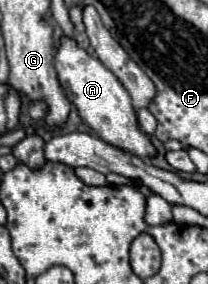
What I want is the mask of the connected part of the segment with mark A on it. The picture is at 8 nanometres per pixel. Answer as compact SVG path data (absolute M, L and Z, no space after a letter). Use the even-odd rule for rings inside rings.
M64 36L54 60L56 60L56 72L62 84L62 90L66 92L68 100L76 106L80 118L88 124L88 128L92 128L102 140L106 140L108 144L116 146L122 152L130 152L142 158L144 156L154 158L158 154L148 134L142 132L138 126L138 116L132 106L130 94L120 84L120 80L98 58L78 48L72 38Z

